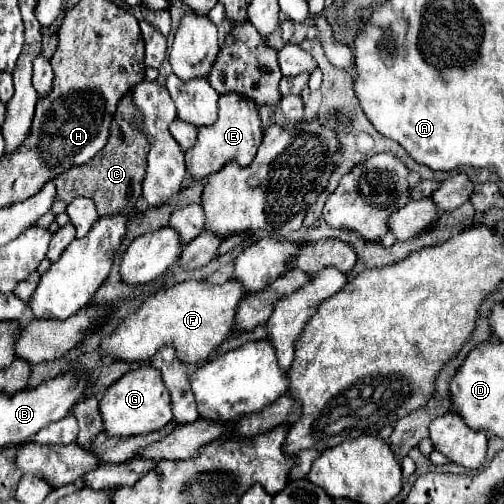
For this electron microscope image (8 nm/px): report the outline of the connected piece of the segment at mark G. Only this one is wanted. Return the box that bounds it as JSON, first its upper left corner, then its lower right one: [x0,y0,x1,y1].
[99,366,171,438]

